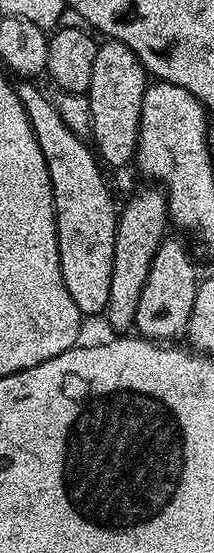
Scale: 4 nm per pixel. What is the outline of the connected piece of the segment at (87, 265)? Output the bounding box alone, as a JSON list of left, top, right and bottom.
[17,83,119,318]

